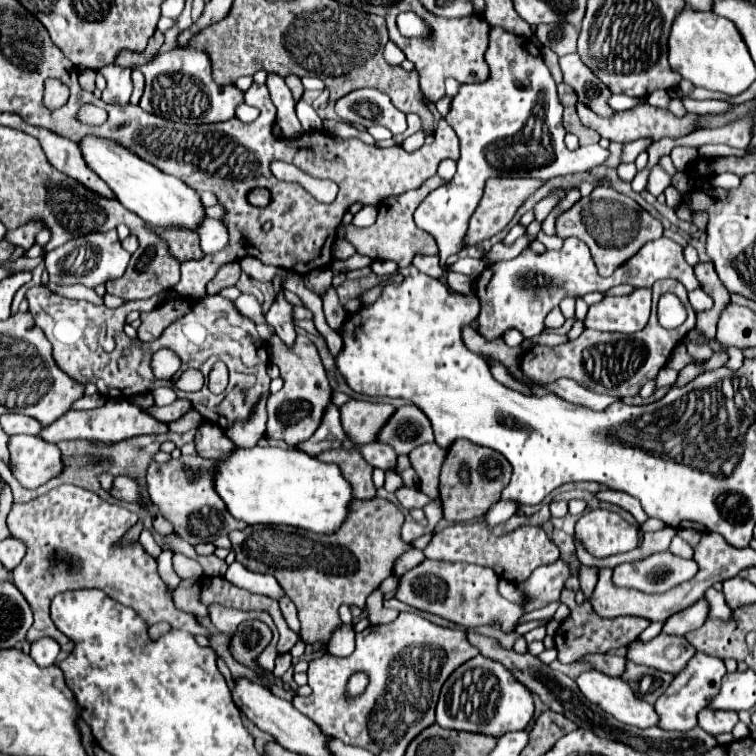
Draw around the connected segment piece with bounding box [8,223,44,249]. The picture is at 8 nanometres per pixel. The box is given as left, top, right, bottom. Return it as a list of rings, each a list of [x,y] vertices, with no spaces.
[[[30,223],[30,225],[22,225],[14,231],[8,231],[8,241],[12,241],[14,245],[20,245],[24,249],[30,249],[34,245],[34,235],[42,229],[42,223]]]

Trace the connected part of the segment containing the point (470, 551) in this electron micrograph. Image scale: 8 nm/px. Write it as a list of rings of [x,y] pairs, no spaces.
[[[480,519],[480,521],[456,523],[456,525],[450,525],[438,533],[434,533],[428,547],[424,549],[424,555],[428,559],[438,559],[438,561],[442,559],[442,561],[462,561],[462,563],[484,565],[484,567],[494,569],[500,579],[506,579],[510,583],[524,583],[526,577],[530,577],[530,573],[536,567],[556,561],[560,551],[548,539],[548,535],[542,527],[522,525],[510,533],[494,535],[492,529],[484,523],[484,519]]]

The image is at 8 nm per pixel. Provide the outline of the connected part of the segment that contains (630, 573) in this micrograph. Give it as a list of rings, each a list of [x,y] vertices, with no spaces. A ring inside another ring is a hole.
[[[662,551],[652,553],[646,559],[614,567],[612,581],[618,587],[632,587],[648,595],[660,595],[684,581],[690,581],[696,573],[698,565],[694,559],[684,559],[670,551]]]

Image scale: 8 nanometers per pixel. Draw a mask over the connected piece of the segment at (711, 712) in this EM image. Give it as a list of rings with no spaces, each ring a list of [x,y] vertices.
[[[702,709],[698,715],[698,725],[708,731],[710,735],[730,733],[738,723],[738,713],[734,711],[720,711],[720,709]]]

